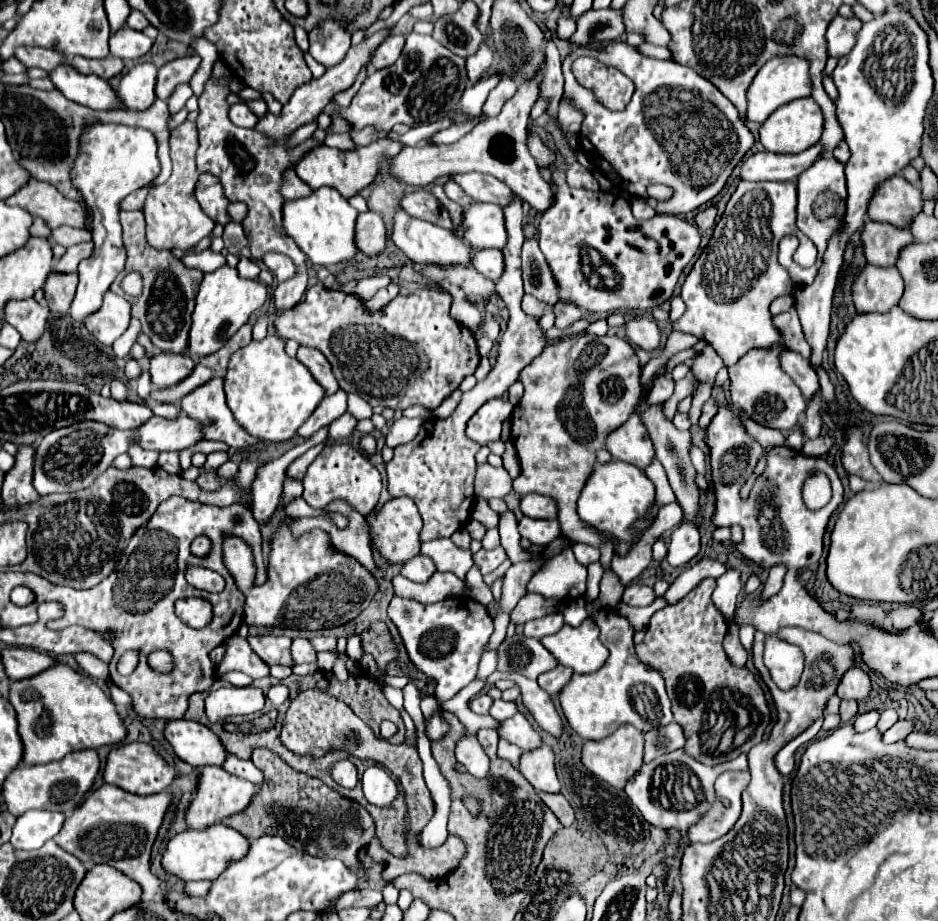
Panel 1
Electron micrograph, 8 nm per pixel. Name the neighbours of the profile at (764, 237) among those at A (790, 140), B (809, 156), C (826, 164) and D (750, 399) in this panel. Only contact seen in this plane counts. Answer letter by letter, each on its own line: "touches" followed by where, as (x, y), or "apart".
A: apart
B: touches (769, 180)
C: touches (796, 217)
D: touches (752, 349)

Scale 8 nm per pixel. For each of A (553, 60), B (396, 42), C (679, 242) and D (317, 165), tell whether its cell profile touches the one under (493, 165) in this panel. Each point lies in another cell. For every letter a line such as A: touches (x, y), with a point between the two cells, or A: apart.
A: touches (541, 82)
B: apart
C: touches (552, 200)
D: touches (398, 153)

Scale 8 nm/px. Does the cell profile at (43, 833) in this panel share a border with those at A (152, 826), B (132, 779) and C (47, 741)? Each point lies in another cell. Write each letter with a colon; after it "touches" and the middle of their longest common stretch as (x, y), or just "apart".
A: touches (61, 827)
B: apart
C: apart

